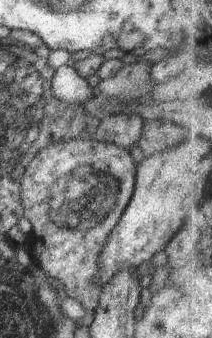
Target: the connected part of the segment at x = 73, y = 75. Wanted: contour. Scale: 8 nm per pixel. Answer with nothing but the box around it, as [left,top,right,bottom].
[52,65,99,105]

